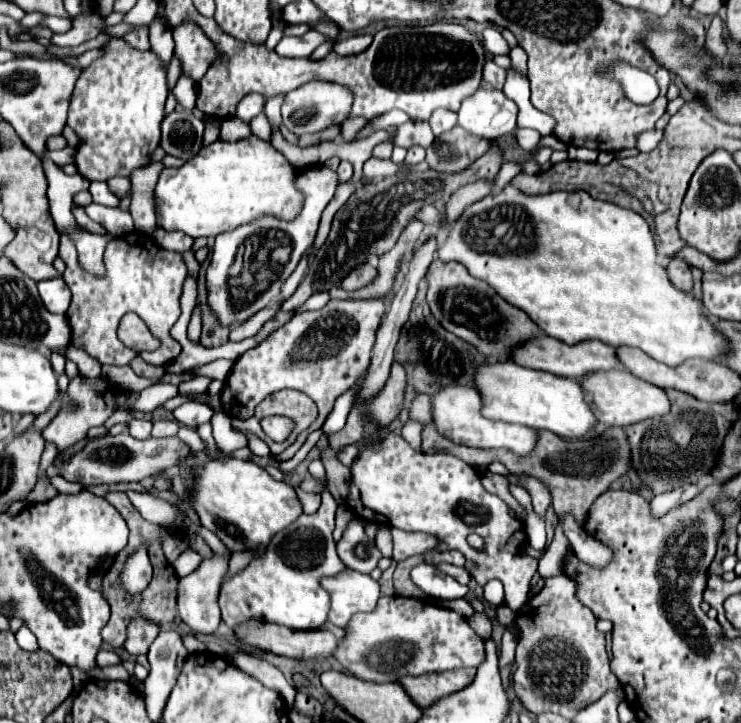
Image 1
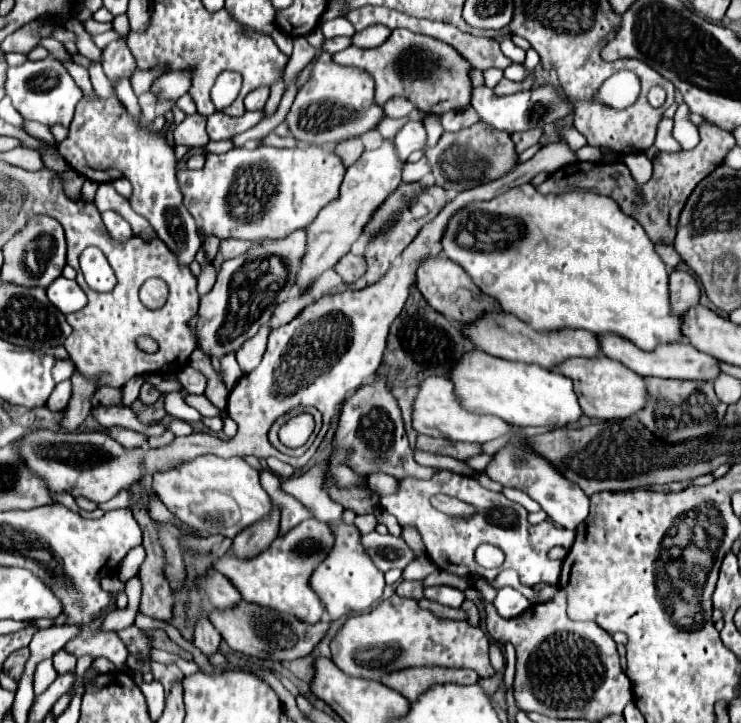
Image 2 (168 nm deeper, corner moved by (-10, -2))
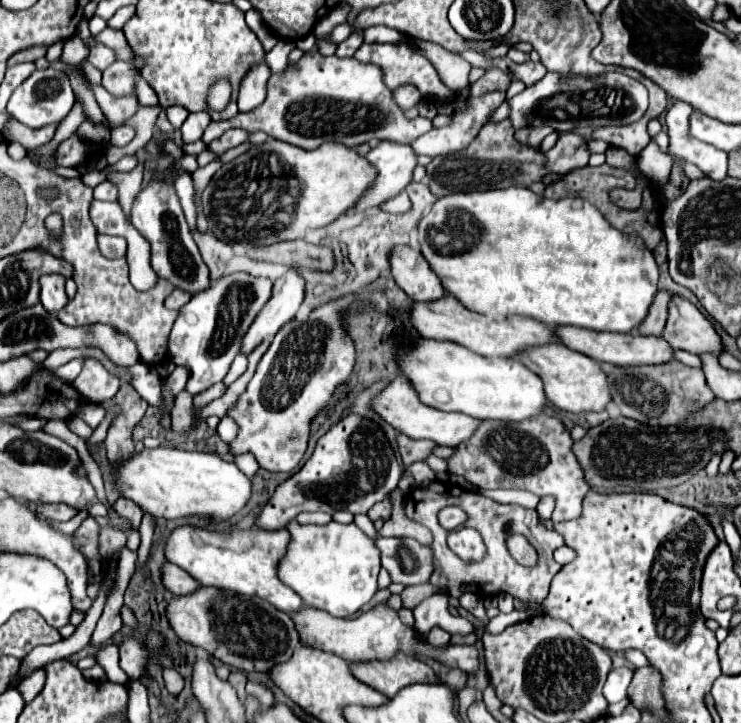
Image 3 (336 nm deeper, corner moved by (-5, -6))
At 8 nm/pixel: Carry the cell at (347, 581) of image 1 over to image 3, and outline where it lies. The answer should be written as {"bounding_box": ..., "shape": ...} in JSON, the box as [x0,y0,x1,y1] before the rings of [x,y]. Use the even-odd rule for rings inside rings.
{"bounding_box":[278,520,380,618],"shape":[[[290,520],[286,530],[290,532],[290,542],[284,558],[278,562],[278,578],[286,586],[290,586],[306,606],[324,610],[332,616],[346,618],[356,614],[364,604],[370,602],[370,598],[378,590],[376,576],[380,570],[380,550],[374,538],[366,536],[356,524],[338,524],[338,522],[330,522],[326,526],[314,526],[314,524],[300,526],[296,520]]]}

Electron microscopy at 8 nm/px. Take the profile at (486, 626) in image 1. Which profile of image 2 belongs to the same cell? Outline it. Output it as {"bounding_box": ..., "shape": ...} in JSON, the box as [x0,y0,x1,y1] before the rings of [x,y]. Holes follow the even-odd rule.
{"bounding_box":[489,640,505,672],"shape":[[[491,640],[491,646],[489,646],[489,654],[491,654],[491,664],[497,672],[501,672],[505,668],[505,658],[503,658],[503,652],[499,648],[499,644],[495,640]]]}

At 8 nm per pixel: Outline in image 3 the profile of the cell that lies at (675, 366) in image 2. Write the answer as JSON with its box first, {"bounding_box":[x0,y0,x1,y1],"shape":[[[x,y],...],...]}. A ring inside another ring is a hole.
{"bounding_box":[554,326,674,366],"shape":[[[556,326],[554,330],[556,338],[568,346],[570,350],[582,352],[598,362],[610,362],[616,366],[638,366],[638,364],[662,364],[668,360],[674,360],[674,350],[664,338],[656,336],[642,336],[642,334],[598,334],[596,330],[578,330],[576,326]]]}

